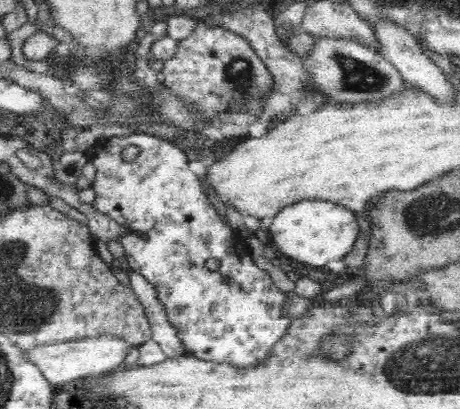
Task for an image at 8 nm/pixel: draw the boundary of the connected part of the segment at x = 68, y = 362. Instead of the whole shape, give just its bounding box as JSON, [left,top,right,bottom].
[27,333,139,387]

